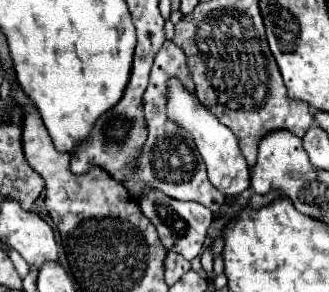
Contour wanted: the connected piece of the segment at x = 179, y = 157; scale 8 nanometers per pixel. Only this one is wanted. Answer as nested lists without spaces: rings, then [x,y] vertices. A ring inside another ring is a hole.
[[[167,40],[159,54],[155,56],[155,64],[151,68],[151,78],[149,86],[143,94],[143,110],[145,110],[145,120],[149,128],[149,138],[143,146],[143,152],[139,156],[139,166],[137,166],[137,184],[145,182],[161,192],[165,192],[171,198],[177,200],[195,200],[211,208],[211,212],[219,212],[219,208],[225,204],[225,196],[207,180],[207,170],[205,164],[199,156],[199,152],[193,146],[193,140],[171,120],[165,116],[165,98],[167,98],[167,78],[177,76],[191,92],[195,90],[195,84],[191,80],[185,54],[179,46],[175,46],[171,40]]]

